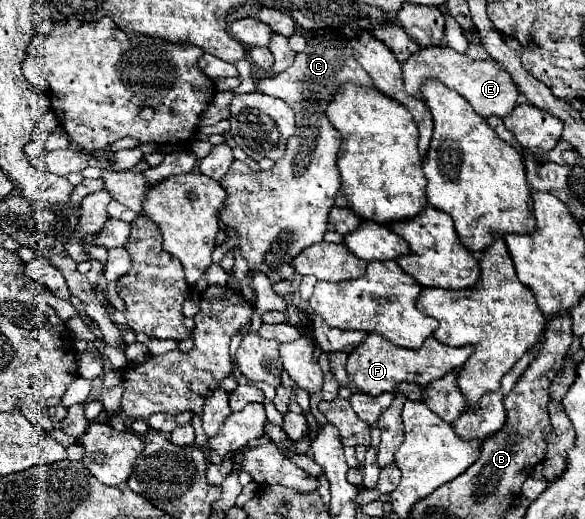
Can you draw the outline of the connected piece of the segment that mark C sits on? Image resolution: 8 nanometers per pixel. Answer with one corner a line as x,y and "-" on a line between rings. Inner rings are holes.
335,32
313,34
307,48
297,54
295,62
281,74
265,78
257,90
285,100
297,118
297,132
287,140
283,158
275,162
271,170
251,170
245,162
233,160
227,174
219,180
227,192
217,218
233,228
241,238
241,254
251,272
265,274
271,284
281,280
295,280
291,260
309,244
323,242
327,230
327,216
335,204
341,188
337,170
337,152
341,136
331,128
325,116
331,96
345,82
359,82
373,86
373,80
359,68
359,62
351,56
349,40

